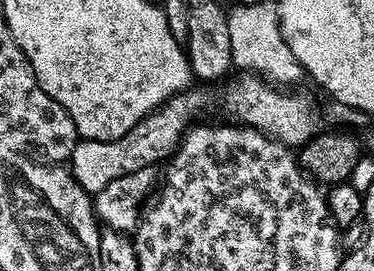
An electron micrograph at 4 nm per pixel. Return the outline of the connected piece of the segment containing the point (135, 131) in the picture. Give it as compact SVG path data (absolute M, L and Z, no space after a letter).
M191 86L186 90L179 92L176 96L169 97L165 103L159 108L152 111L144 119L141 120L133 129L120 138L120 140L84 140L80 139L74 148L71 155L71 173L76 182L85 189L86 192L96 193L105 188L109 182L119 178L119 176L127 175L139 169L145 169L158 164L157 162L166 161L175 155L175 150L178 148L183 135L187 129L196 123L199 111L207 104L207 96L201 89L195 88L199 86Z

